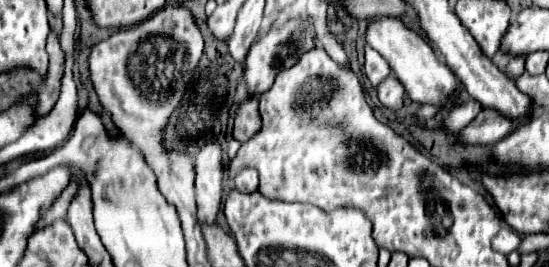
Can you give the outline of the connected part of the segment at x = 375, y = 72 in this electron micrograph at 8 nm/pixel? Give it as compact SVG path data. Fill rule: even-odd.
M366 46L366 66L364 66L364 72L368 76L368 80L372 82L372 86L376 88L384 78L388 78L392 74L388 62L370 46Z

